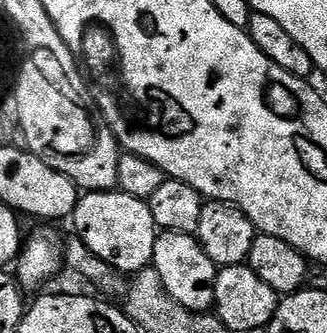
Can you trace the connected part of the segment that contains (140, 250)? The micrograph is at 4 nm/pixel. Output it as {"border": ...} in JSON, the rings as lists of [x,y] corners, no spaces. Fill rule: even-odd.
{"border":[[[87,191],[79,198],[73,214],[74,221],[74,236],[80,237],[97,259],[105,259],[105,263],[120,273],[134,275],[151,265],[157,230],[146,201],[133,199],[133,195],[118,191]]]}

